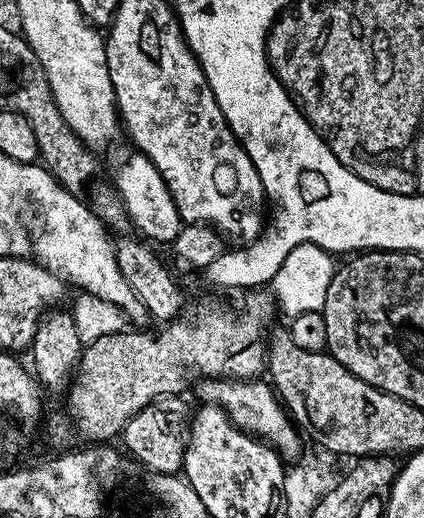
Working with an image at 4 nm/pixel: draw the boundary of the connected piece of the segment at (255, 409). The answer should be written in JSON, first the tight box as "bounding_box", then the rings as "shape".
{"bounding_box":[200,379,302,456],"shape":[[[204,379],[201,382],[200,395],[205,404],[212,404],[220,407],[227,413],[233,425],[239,427],[244,432],[255,436],[259,440],[263,440],[269,446],[273,447],[281,456],[288,455],[299,456],[302,451],[302,443],[300,447],[300,435],[295,431],[293,420],[290,418],[285,406],[280,402],[275,390],[267,382],[264,381],[225,381],[222,379]]]}

